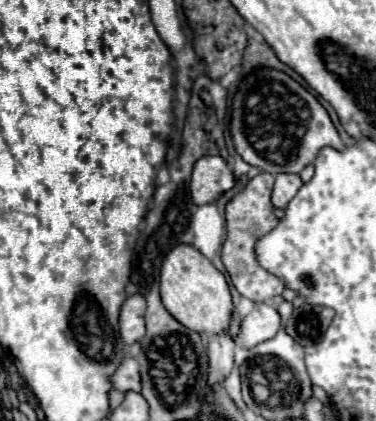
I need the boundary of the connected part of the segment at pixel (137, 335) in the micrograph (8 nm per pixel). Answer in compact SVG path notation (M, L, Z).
M134 294L124 302L120 312L120 334L126 344L140 342L142 336L146 334L144 310L146 310L146 298L142 294Z

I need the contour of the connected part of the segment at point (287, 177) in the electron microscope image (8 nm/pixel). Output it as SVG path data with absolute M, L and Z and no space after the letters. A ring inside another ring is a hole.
M278 174L272 190L272 206L284 210L300 188L302 188L302 180L298 174Z

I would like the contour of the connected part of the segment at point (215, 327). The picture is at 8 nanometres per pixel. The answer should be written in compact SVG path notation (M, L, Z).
M180 244L170 250L160 270L160 294L166 310L186 328L208 338L218 336L218 332L228 332L234 310L228 282L194 246Z

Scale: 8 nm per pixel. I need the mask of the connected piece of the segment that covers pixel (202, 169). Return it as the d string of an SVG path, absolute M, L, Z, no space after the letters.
M204 156L194 164L194 174L190 182L194 204L212 204L234 186L234 172L222 156Z

